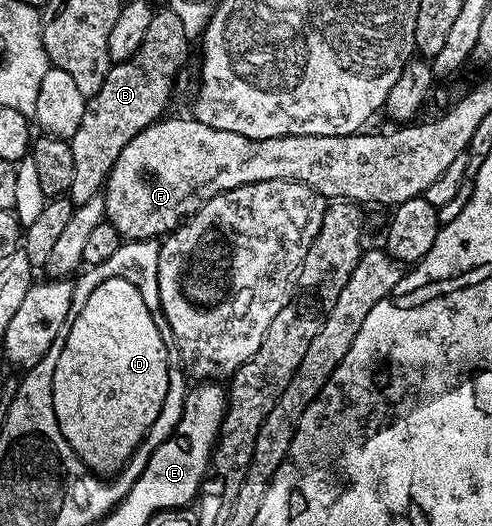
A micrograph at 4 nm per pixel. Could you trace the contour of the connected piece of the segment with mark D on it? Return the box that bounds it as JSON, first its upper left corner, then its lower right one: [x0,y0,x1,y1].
[52,277,172,475]

